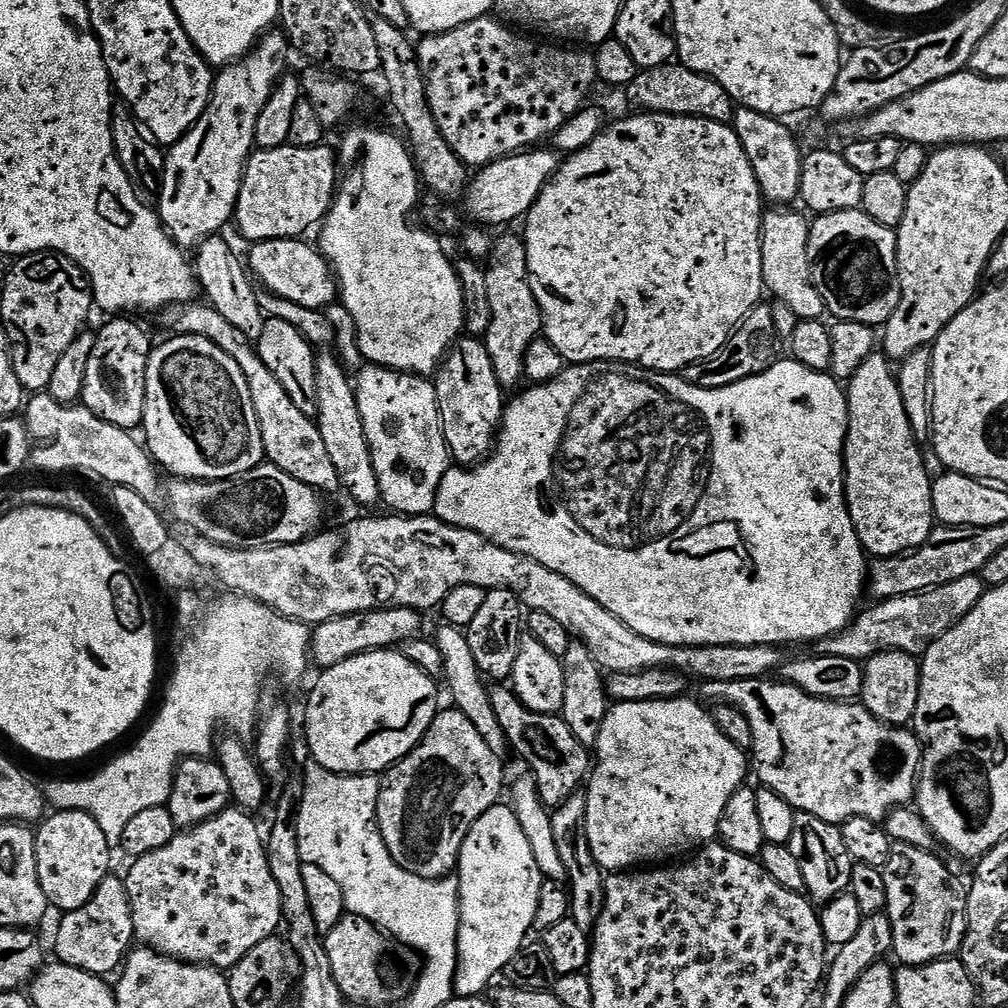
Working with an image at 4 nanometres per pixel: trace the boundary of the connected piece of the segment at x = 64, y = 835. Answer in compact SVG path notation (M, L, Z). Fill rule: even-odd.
M53 811L51 815L39 825L41 828L35 829L38 882L53 909L73 912L90 902L100 883L110 874L113 849L106 842L106 834L102 834L102 826L90 814Z

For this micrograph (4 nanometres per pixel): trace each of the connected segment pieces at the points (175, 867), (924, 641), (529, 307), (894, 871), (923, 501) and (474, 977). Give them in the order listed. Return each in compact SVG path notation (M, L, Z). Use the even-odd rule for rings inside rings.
M229 806L217 816L211 816L206 822L197 824L195 828L177 831L176 836L162 850L154 850L145 856L135 857L131 861L132 869L126 875L128 886L128 901L132 907L132 930L135 939L145 948L160 952L164 956L171 956L173 960L183 960L185 964L203 964L221 970L231 970L235 964L242 962L254 946L263 940L271 940L277 935L276 927L282 924L282 894L278 890L278 882L274 882L274 874L270 874L268 849L262 828L251 820L249 813L239 806Z
M979 575L958 578L946 586L931 588L928 592L919 592L916 596L899 596L873 603L873 608L865 607L848 627L838 634L827 636L819 641L818 652L821 656L850 658L867 662L871 656L880 652L904 652L908 656L923 657L924 651L938 638L946 634L984 596L986 585Z
M508 232L505 236L497 235L492 245L490 263L486 268L486 294L490 298L490 330L484 337L484 345L490 354L490 362L494 366L494 374L498 378L500 387L505 390L519 389L520 380L525 379L524 356L530 350L530 346L541 335L544 319L540 313L538 302L534 298L534 290L528 273L528 259L526 258L526 246L523 235Z
M897 843L882 869L888 903L886 914L894 930L892 952L904 966L919 966L955 957L968 933L968 894L965 885L960 885L959 878L934 853L926 848Z
M874 354L870 358L866 358L866 362L862 362L862 366L858 366L852 379L847 381L846 395L848 397L848 433L844 443L844 496L848 499L848 509L850 510L850 518L854 522L854 530L860 539L860 545L864 547L864 551L869 557L903 556L906 552L913 552L914 549L921 548L928 540L934 527L932 515L933 477L928 476L928 468L924 465L924 456L920 453L921 441L916 439L914 430L910 426L910 418L906 418L906 406L902 402L902 394L896 381L896 372L888 357L883 354Z
M497 802L466 834L464 845L460 851L458 879L460 882L460 929L456 938L456 976L454 992L456 996L485 995L488 983L495 976L499 977L505 966L518 954L518 950L526 943L524 935L533 931L532 914L534 911L534 888L531 888L532 851L528 848L526 834L518 826L507 803ZM496 832L500 832L500 856L508 856L508 864L500 864L500 876L496 876Z

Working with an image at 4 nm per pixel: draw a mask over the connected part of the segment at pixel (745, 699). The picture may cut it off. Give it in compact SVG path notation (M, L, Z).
M776 678L708 682L703 685L705 701L716 700L712 702L737 708L746 722L750 722L750 760L754 765L754 776L760 779L763 787L786 798L797 812L809 812L827 824L837 826L850 818L883 822L895 808L913 803L922 759L922 745L915 731L904 726L883 724L870 714L863 703L823 700L806 694L798 686L772 679Z

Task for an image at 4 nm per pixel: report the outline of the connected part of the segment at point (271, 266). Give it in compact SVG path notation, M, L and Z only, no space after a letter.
M307 239L262 240L251 245L246 255L246 267L261 289L275 293L286 302L307 308L327 309L338 300L338 285L328 259L319 247L307 244Z

